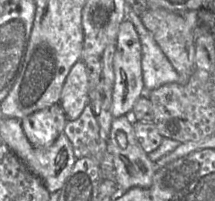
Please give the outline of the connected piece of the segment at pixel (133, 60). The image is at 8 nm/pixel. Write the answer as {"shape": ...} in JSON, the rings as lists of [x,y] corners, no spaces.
{"shape":[[[129,20],[121,23],[115,47],[111,113],[116,118],[129,115],[135,102],[146,93],[142,74],[141,42]]]}

